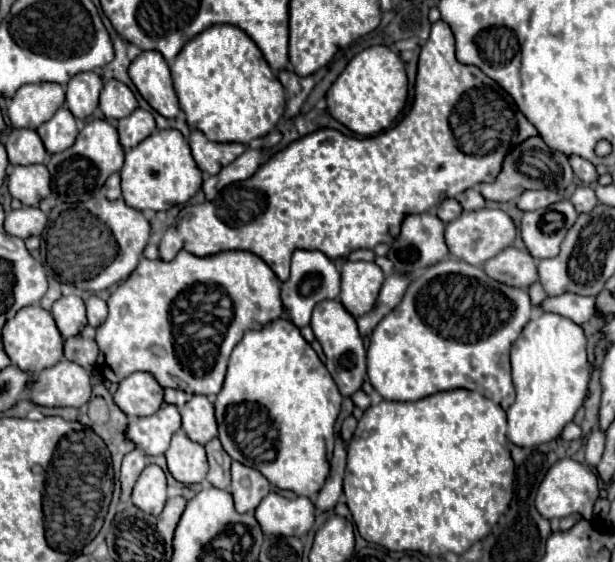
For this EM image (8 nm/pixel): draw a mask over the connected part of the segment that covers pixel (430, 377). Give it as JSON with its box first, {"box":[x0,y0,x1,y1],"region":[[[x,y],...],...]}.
{"box":[368,258,532,410],"region":[[[448,258],[448,260],[442,260],[430,268],[426,268],[426,272],[412,280],[410,286],[406,288],[404,292],[404,298],[402,302],[374,328],[374,332],[370,334],[370,348],[368,348],[368,378],[372,382],[372,386],[378,390],[378,394],[382,398],[390,398],[390,400],[400,400],[400,402],[414,402],[418,398],[426,398],[426,396],[432,396],[432,394],[438,394],[438,392],[450,392],[450,390],[458,390],[458,388],[464,388],[464,390],[474,390],[474,392],[482,392],[482,396],[494,400],[496,404],[500,404],[504,410],[508,410],[514,402],[514,386],[512,386],[512,378],[510,378],[510,346],[512,342],[520,336],[520,332],[524,330],[524,326],[528,324],[530,320],[530,314],[532,314],[532,302],[530,302],[530,296],[528,296],[528,290],[524,288],[510,288],[506,284],[500,284],[492,278],[488,278],[484,274],[484,270],[480,266],[470,266],[466,262],[460,262],[456,258]]]}

